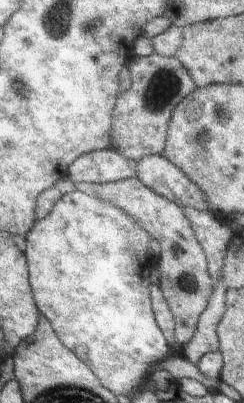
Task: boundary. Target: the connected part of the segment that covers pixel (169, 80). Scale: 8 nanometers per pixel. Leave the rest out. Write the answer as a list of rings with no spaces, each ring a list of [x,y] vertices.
[[[154,53],[149,56],[137,56],[129,66],[131,86],[128,91],[120,91],[112,112],[111,142],[114,151],[125,160],[134,159],[138,162],[143,157],[163,155],[168,126],[176,105],[180,103],[192,90],[197,87],[186,68],[172,56],[159,56]]]

